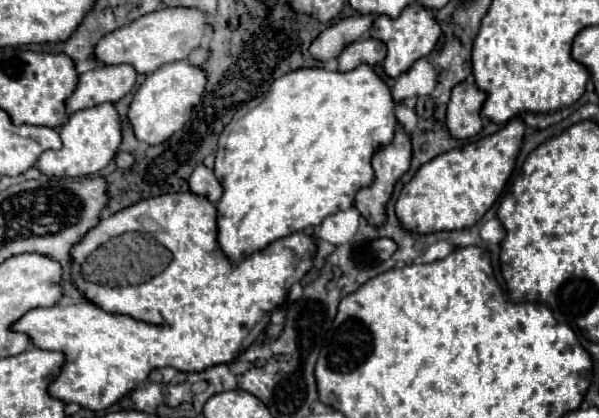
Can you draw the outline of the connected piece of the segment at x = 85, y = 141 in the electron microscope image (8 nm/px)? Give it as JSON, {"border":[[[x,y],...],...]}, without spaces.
{"border":[[[105,103],[93,109],[83,109],[73,113],[61,129],[61,141],[63,141],[63,149],[45,151],[37,159],[37,169],[41,173],[49,177],[85,177],[85,175],[99,173],[113,159],[121,143],[119,115],[115,111],[115,105]]]}

